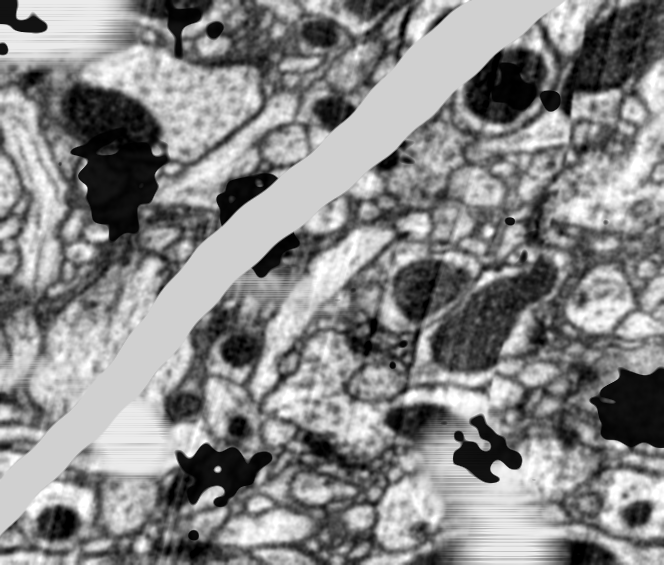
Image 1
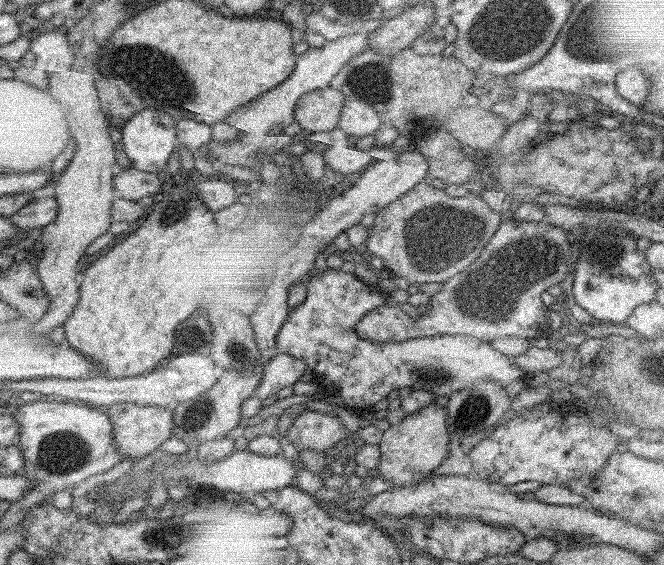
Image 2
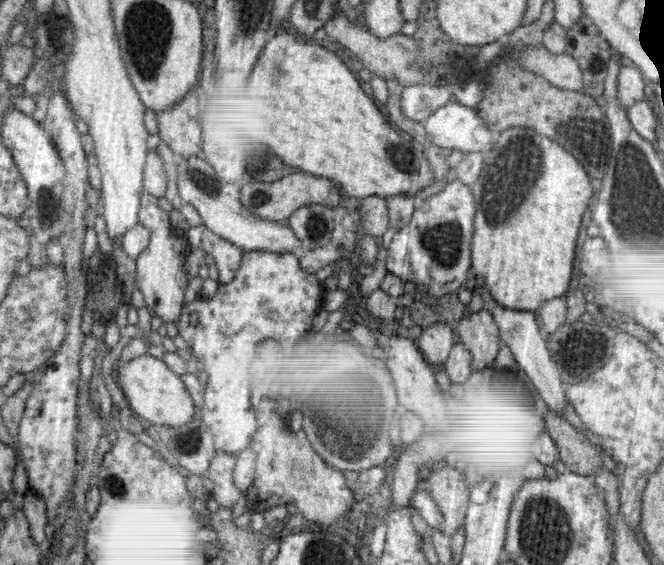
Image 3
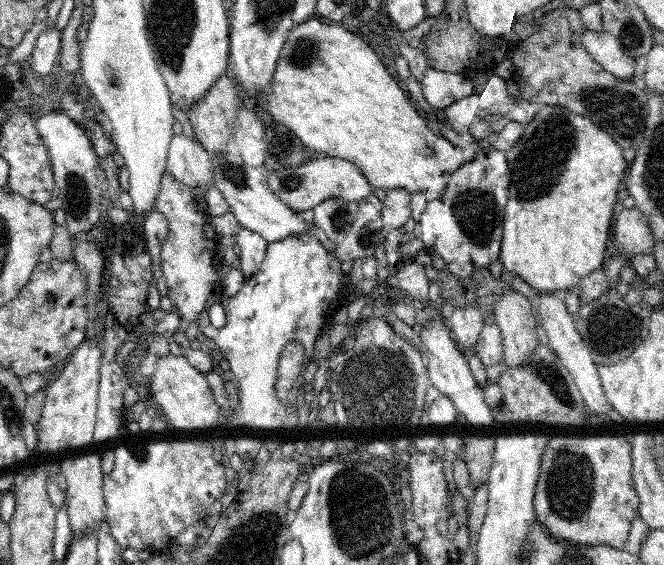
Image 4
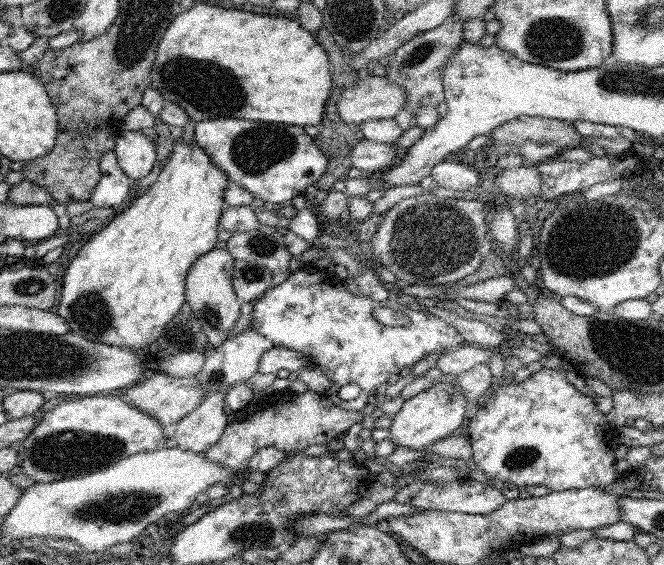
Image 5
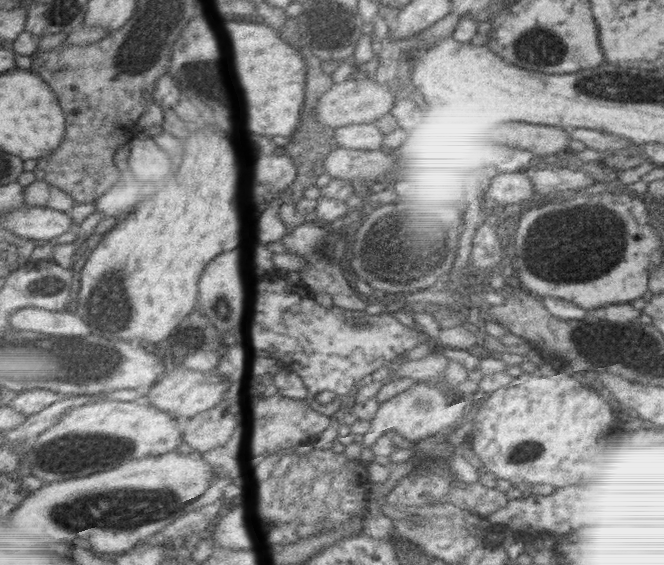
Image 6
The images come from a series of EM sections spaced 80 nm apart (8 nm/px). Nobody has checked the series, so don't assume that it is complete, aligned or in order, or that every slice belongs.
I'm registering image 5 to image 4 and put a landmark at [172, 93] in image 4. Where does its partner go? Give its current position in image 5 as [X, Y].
[135, 449]

